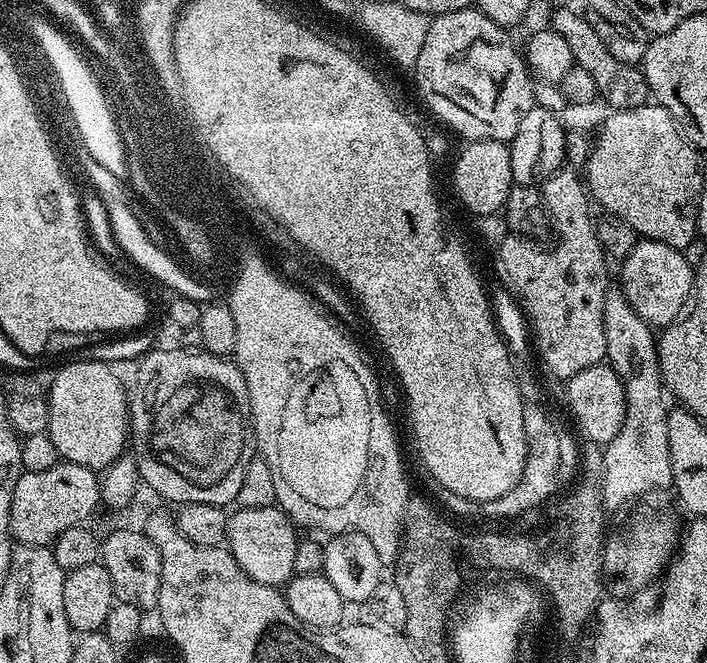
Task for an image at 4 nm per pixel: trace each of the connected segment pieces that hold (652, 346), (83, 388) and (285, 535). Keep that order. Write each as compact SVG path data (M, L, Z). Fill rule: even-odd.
M618 286L609 287L604 299L604 333L607 363L618 374L626 394L626 418L622 422L622 430L618 430L615 438L604 448L604 470L608 474L604 507L611 510L624 508L631 500L655 488L672 488L670 442L666 438L670 404L664 401L666 389L660 373L654 329L634 314L634 308L626 302L624 291Z
M73 359L64 369L56 372L52 391L46 399L50 410L48 436L54 442L56 455L61 461L93 470L103 470L111 466L118 457L125 455L130 440L130 396L124 393L124 384L111 372L113 370L102 361L82 361Z
M237 507L228 517L226 547L238 566L250 578L273 586L287 585L294 575L294 550L298 539L297 525L279 508Z

